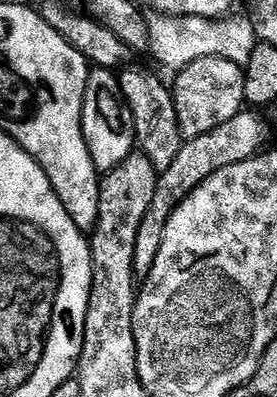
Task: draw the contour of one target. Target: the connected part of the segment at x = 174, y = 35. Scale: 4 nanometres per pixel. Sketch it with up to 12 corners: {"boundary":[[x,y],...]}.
{"boundary":[[162,16],[149,53],[177,72],[201,58],[250,61],[254,25]]}

